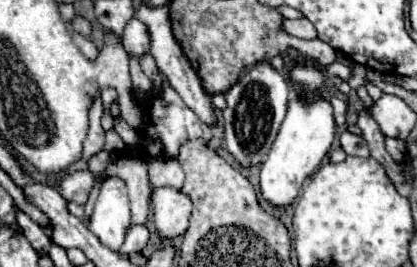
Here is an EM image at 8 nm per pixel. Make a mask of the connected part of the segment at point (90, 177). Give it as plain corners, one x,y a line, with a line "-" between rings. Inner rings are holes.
85,169
85,171
77,171
75,175
67,175
67,179
63,179
57,191
61,195
67,195
67,201
83,203
83,199
87,197
85,187
93,187
93,183
95,183
95,175
89,169

